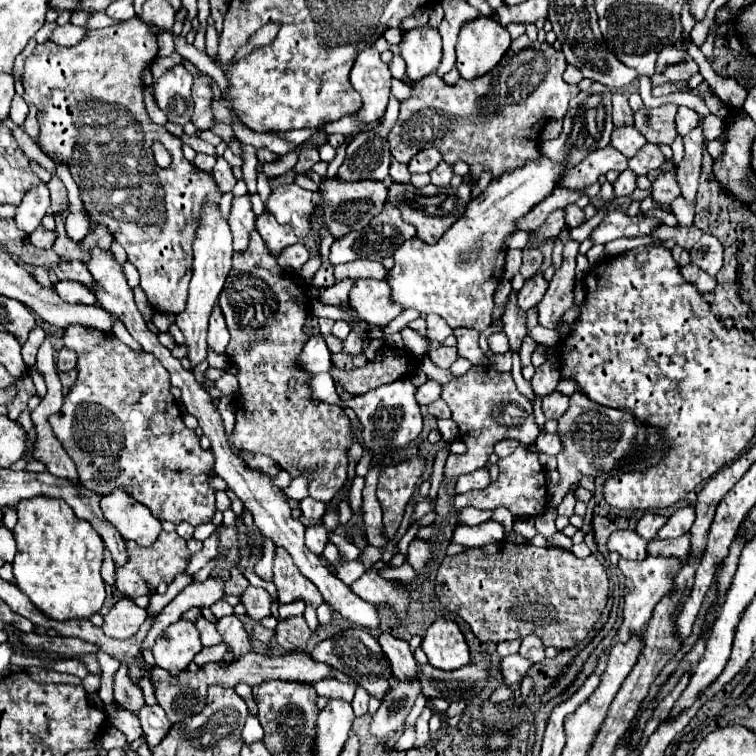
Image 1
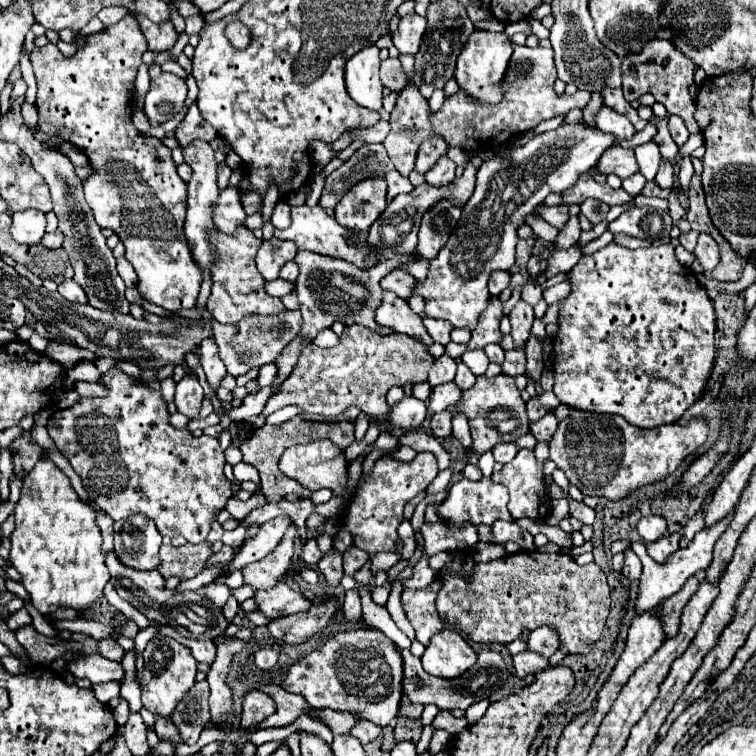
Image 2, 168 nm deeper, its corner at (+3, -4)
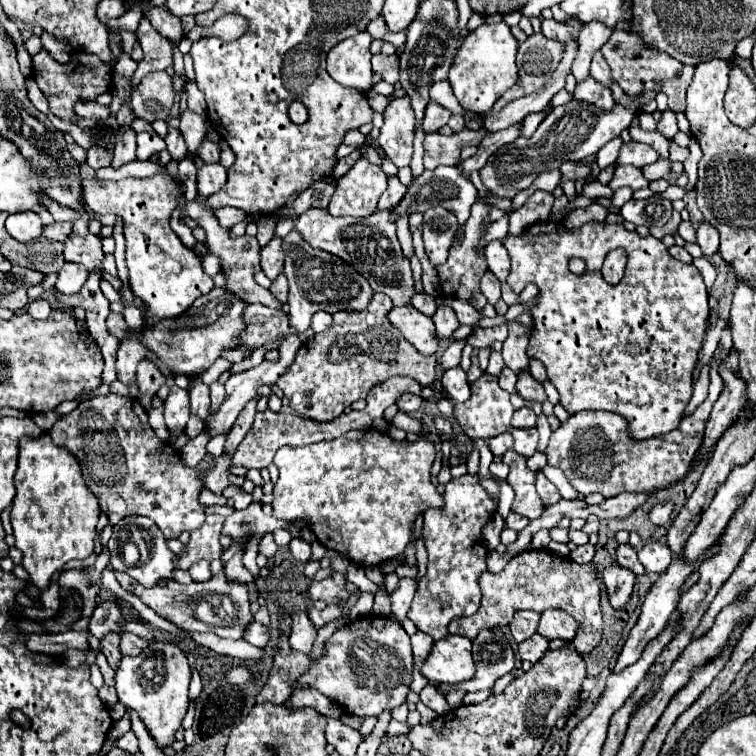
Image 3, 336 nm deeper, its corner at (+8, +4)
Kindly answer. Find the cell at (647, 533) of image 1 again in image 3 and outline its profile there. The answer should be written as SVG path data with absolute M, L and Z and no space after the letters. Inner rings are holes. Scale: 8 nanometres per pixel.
M660 502L656 506L650 508L648 512L648 520L656 526L664 526L668 520L670 520L670 514L672 514L672 502Z

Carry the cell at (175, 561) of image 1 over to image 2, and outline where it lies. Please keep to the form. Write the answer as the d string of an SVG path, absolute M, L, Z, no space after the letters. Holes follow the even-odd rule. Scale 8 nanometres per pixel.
M211 542L201 544L185 544L181 548L175 548L171 544L161 546L161 566L157 568L165 578L177 576L181 580L195 578L201 570L205 570L205 564L213 556Z

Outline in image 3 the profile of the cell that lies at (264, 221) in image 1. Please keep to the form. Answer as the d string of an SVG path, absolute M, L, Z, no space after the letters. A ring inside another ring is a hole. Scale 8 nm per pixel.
M274 236L264 248L260 248L260 266L262 266L262 272L274 280L282 268L284 268L284 250L282 250L282 238Z

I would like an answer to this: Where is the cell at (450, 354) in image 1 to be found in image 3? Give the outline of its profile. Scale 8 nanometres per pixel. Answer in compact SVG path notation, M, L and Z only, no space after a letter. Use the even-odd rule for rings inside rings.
M452 342L452 344L444 350L442 360L440 360L440 366L442 366L444 370L458 366L458 364L460 364L460 354L462 354L462 348L464 348L464 342Z

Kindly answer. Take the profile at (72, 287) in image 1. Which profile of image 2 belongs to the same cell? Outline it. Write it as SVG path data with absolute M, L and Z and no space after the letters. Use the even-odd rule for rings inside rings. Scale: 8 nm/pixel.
M65 280L59 284L59 294L69 300L69 302L79 302L79 304L87 304L87 296L85 290L75 282L75 280Z

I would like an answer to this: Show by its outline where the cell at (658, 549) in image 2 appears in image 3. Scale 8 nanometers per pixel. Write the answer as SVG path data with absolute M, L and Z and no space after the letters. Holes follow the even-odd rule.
M648 542L638 550L638 558L646 572L662 574L672 562L672 550L664 542Z

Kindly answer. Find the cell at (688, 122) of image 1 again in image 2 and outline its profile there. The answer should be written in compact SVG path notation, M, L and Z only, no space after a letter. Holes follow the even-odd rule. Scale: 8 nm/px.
M669 116L669 132L671 132L671 138L677 146L683 146L689 138L689 132L685 128L685 122L679 118L679 116Z

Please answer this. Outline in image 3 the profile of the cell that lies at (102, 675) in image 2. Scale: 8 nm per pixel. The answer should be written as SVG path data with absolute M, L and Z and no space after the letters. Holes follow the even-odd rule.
M154 640L142 650L142 654L120 658L118 668L114 670L114 682L120 702L142 718L158 748L170 746L188 708L190 664L186 654L174 642Z

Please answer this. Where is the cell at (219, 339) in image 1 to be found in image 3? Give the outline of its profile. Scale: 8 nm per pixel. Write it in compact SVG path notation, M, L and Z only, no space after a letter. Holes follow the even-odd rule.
M194 380L190 388L190 410L192 414L204 420L208 416L208 408L210 408L210 386Z

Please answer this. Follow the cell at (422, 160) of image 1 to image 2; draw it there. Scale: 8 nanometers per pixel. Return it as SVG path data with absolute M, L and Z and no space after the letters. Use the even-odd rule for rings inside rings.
M431 136L427 138L421 146L419 146L419 154L417 154L417 164L415 164L415 170L419 174L425 174L435 162L437 158L445 156L447 154L447 142L443 136Z

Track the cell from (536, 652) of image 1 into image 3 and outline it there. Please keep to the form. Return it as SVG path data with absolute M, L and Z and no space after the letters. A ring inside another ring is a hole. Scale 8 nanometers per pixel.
M562 610L542 612L538 628L536 628L536 634L544 636L548 640L560 638L560 640L566 640L566 642L570 642L574 638L574 632L576 632L574 618L566 612L562 612Z

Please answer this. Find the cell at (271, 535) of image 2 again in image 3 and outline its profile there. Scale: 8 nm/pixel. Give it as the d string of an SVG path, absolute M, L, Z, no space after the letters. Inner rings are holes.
M372 428L352 430L340 438L322 440L308 446L282 446L274 456L274 464L278 466L280 476L272 492L272 516L286 522L306 518L318 542L326 548L348 556L348 560L358 566L382 564L384 560L390 560L406 550L412 522L420 512L426 510L426 506L442 506L440 494L430 482L430 468L434 458L436 450L432 442L394 442L386 434Z

